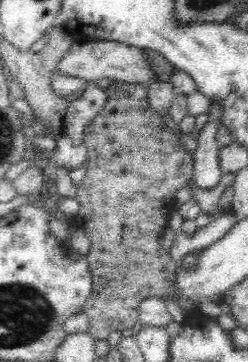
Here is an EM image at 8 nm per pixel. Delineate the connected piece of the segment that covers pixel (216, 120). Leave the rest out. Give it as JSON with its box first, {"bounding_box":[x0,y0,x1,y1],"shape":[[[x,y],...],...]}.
{"bounding_box":[194,101,224,189],"shape":[[[209,101],[206,111],[207,121],[203,129],[196,132],[199,143],[194,155],[194,186],[212,189],[219,183],[224,174],[220,170],[220,147],[217,144],[217,132],[221,127],[222,105],[218,101]]]}

